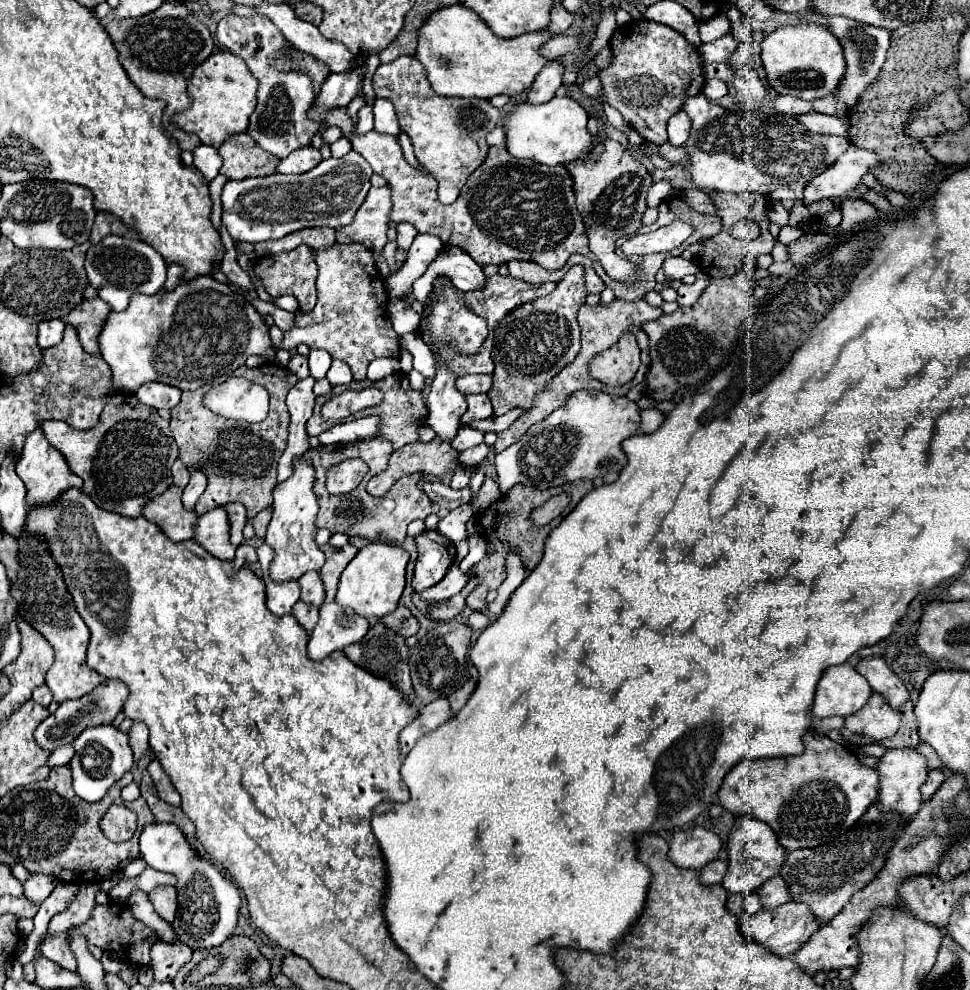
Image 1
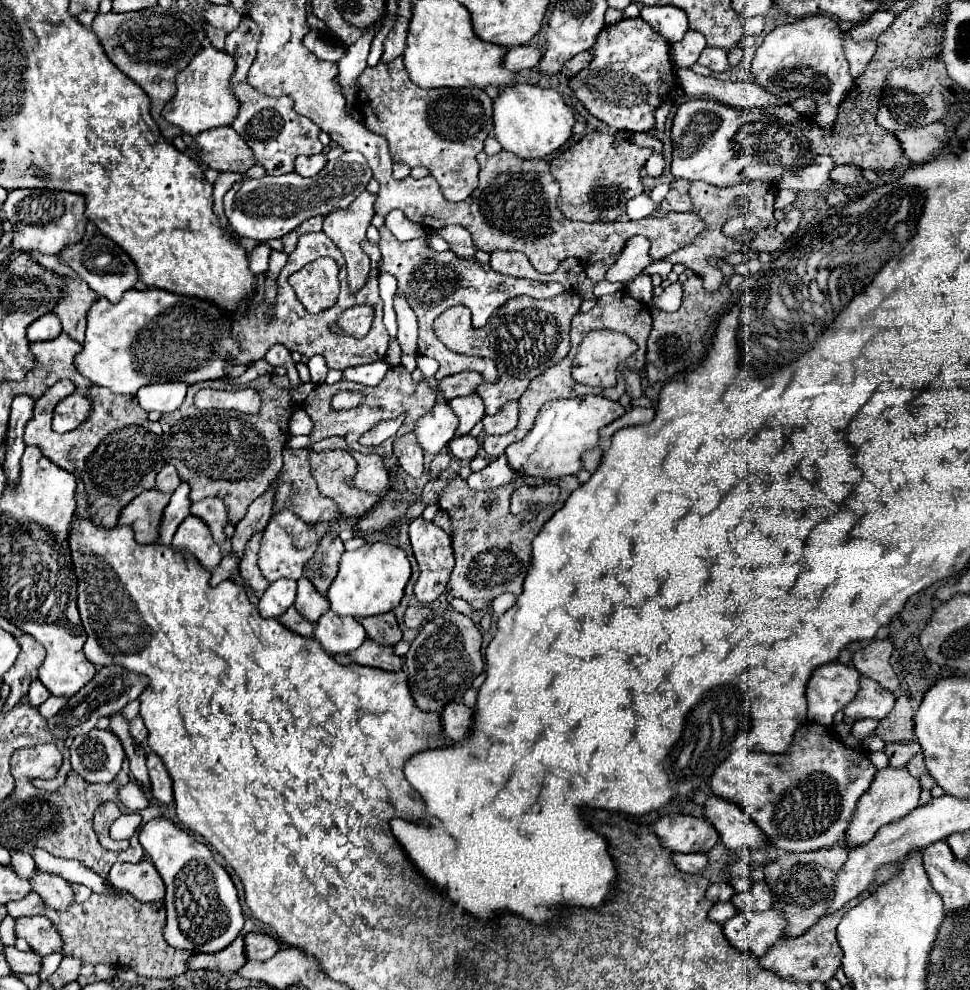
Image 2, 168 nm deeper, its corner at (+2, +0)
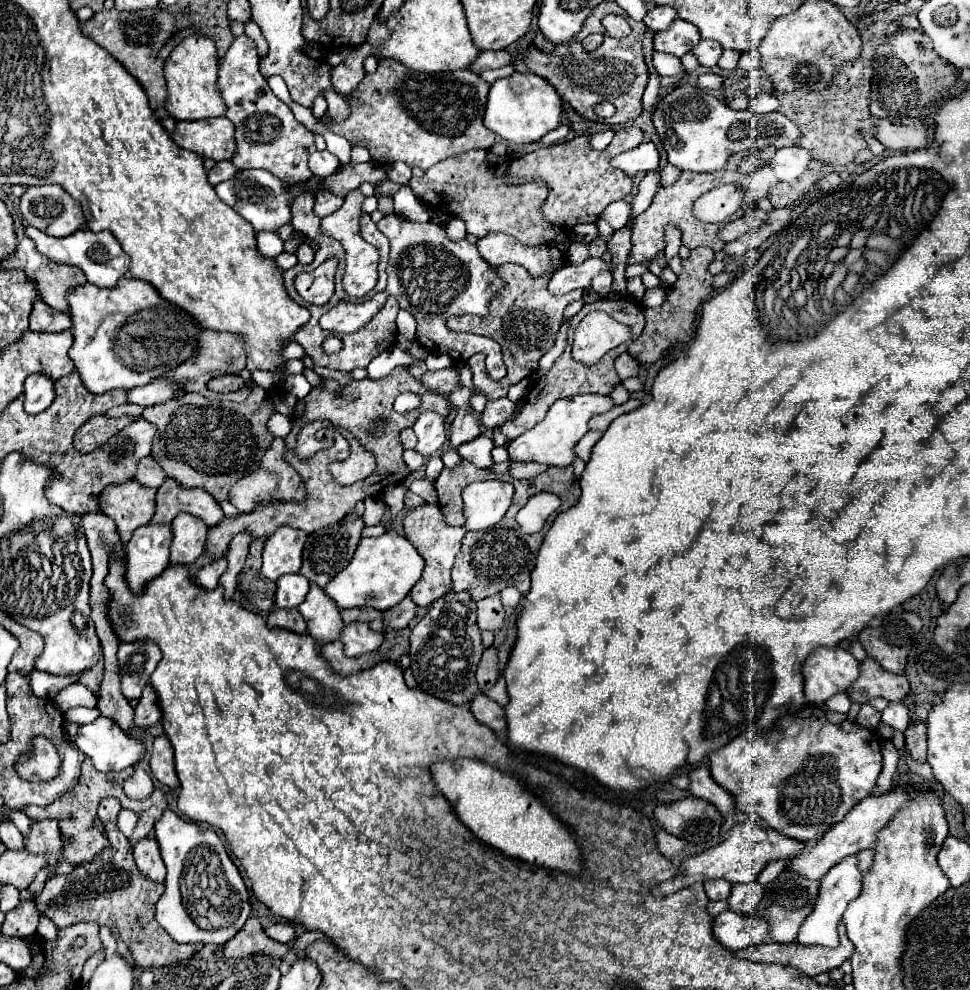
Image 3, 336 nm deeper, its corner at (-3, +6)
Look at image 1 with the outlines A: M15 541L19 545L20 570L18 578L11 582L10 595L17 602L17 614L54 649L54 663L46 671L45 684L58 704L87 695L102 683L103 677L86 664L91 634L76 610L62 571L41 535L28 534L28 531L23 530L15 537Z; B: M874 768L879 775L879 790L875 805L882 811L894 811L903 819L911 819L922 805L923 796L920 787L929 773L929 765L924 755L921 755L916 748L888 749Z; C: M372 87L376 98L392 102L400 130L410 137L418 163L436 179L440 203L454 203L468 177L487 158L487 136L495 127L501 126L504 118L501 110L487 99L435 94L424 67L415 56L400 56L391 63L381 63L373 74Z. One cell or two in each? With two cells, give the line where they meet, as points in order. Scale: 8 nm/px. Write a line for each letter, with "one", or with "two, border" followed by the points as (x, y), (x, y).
A: one
B: one
C: one

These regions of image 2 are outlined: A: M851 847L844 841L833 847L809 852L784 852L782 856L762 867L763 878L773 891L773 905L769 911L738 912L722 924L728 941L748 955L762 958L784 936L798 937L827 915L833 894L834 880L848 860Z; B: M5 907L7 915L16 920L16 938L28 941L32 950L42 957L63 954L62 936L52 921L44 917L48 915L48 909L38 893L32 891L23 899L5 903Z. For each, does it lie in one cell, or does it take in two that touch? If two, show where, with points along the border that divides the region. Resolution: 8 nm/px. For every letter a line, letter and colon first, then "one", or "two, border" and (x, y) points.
A: two, border (771, 908), (777, 909), (783, 914), (786, 922), (784, 931), (786, 935)
B: two, border (43, 916), (21, 916), (14, 919)

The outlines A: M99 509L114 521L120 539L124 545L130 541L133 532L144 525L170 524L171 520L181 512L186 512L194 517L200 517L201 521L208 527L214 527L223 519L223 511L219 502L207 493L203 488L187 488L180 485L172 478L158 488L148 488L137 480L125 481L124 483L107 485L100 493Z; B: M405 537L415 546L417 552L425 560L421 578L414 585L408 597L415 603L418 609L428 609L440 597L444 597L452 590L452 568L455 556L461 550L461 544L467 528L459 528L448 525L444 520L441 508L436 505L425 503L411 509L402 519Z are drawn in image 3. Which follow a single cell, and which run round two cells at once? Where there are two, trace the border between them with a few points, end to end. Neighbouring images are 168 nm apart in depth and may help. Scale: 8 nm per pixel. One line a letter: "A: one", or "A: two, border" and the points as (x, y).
A: two, border (157, 488), (154, 512), (149, 523)
B: one

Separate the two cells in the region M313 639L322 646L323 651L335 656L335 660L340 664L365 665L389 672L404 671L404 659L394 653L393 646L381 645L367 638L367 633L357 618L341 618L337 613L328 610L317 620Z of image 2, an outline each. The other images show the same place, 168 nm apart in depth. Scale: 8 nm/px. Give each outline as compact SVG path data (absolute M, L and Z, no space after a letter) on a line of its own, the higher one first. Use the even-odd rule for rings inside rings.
M328 610L317 620L313 639L322 646L323 651L337 656L356 651L367 640L367 633L357 618L341 618L337 613Z
M367 638L362 646L350 653L337 654L335 660L340 664L358 664L389 672L404 671L404 659L394 653L393 646L375 643Z

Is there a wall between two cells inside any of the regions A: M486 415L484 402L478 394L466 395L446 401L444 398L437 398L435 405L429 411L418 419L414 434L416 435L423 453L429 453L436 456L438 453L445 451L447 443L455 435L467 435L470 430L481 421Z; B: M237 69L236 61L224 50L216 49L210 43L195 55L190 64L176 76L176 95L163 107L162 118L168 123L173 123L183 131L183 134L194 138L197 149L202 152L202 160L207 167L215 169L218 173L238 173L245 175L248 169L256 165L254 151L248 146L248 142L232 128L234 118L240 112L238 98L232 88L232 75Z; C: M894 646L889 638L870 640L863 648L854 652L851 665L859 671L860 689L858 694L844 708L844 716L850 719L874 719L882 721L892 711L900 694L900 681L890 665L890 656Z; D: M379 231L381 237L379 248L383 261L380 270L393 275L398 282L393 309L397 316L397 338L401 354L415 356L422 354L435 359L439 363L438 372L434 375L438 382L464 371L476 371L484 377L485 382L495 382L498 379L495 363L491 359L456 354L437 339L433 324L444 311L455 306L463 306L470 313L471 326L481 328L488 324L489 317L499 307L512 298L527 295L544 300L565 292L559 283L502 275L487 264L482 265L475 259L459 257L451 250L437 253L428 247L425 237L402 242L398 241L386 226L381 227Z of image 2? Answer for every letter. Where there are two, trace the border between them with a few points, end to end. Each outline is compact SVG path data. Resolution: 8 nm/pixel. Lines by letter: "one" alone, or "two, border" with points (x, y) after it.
A: two, border (449, 402), (449, 406), (457, 416), (456, 434)
B: two, border (231, 126), (223, 125), (209, 128), (194, 138)
C: two, border (861, 676), (868, 676), (876, 680), (896, 696)
D: two, border (396, 296), (402, 296), (415, 314), (418, 353)

